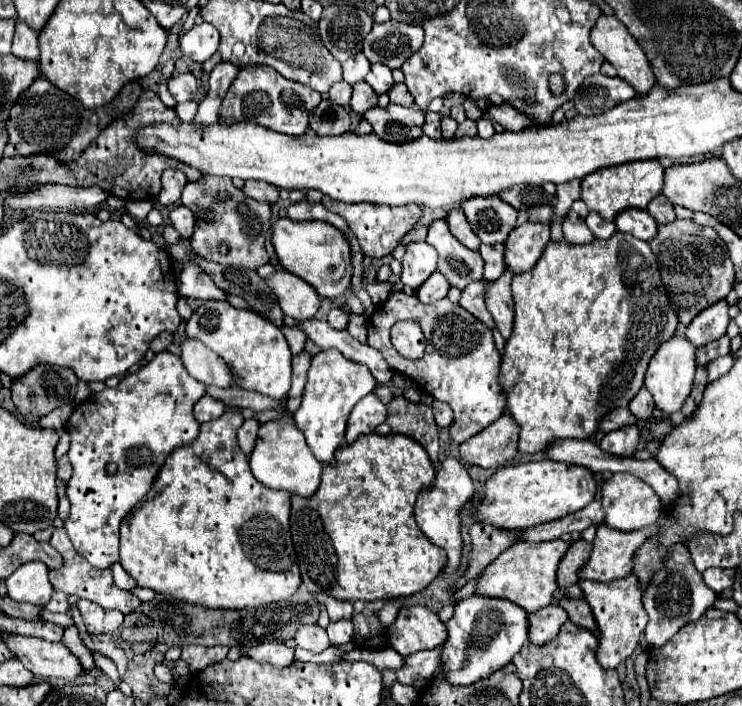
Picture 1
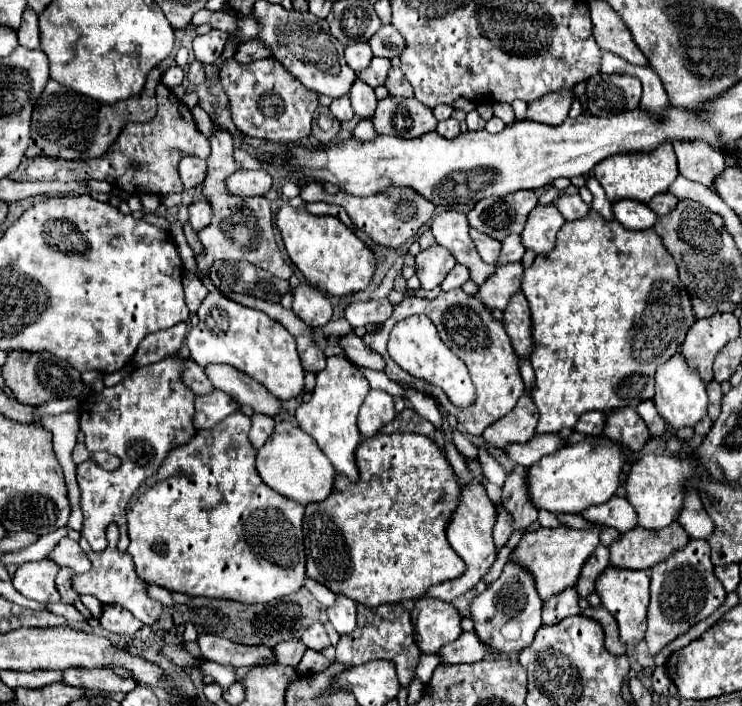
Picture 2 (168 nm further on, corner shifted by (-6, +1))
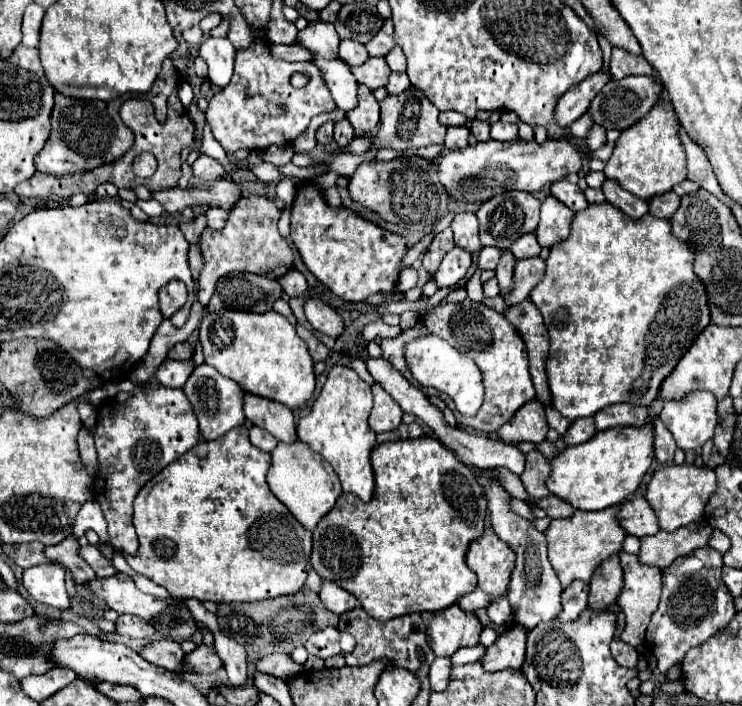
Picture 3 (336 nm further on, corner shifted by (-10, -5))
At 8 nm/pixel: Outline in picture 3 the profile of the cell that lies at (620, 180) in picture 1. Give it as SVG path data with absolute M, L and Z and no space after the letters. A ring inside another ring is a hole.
M669 99L657 103L647 115L643 115L643 119L633 127L627 127L627 131L621 131L613 155L605 165L605 177L617 179L625 191L641 199L667 193L687 177L685 149L679 139L679 119Z

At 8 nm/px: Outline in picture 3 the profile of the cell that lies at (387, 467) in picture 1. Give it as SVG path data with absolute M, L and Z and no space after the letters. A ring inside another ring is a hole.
M417 437L377 445L371 453L375 471L375 493L369 503L343 493L319 527L313 531L311 563L321 579L331 579L355 595L361 607L379 621L395 617L443 611L477 587L475 573L467 567L465 557L475 537L485 531L487 499L483 487L469 467L463 467L435 437Z

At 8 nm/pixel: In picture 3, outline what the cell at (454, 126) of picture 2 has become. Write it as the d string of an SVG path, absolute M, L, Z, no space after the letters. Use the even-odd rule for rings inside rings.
M449 127L447 129L447 137L445 137L445 147L449 151L465 149L467 147L467 139L469 139L469 129L467 127Z

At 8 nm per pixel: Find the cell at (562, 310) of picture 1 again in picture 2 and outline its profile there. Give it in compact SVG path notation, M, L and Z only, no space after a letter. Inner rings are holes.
M591 211L585 219L571 221L561 227L561 231L557 233L555 249L543 257L535 257L533 265L529 269L525 269L525 273L521 277L521 291L525 293L525 297L529 301L529 309L531 309L531 337L533 337L531 365L535 371L531 399L539 413L539 423L537 423L535 433L559 433L561 429L573 429L575 423L579 421L579 417L587 411L595 411L595 409L609 411L609 409L619 409L619 407L631 407L635 403L639 405L641 401L651 399L653 385L655 385L653 375L655 375L657 365L661 365L673 353L679 351L689 327L695 323L695 315L691 311L691 301L687 297L687 291L683 289L683 285L677 277L677 267L675 267L671 255L667 253L667 249L663 249L659 235L653 229L629 231L619 221L611 221L611 223L603 221L595 211Z

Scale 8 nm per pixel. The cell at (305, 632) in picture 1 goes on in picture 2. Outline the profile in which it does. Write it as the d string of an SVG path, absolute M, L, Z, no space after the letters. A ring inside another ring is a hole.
M313 623L311 627L307 627L305 633L303 633L303 637L301 637L301 641L307 647L315 649L315 651L323 651L323 649L327 649L331 645L331 641L329 641L329 637L325 633L323 623Z

